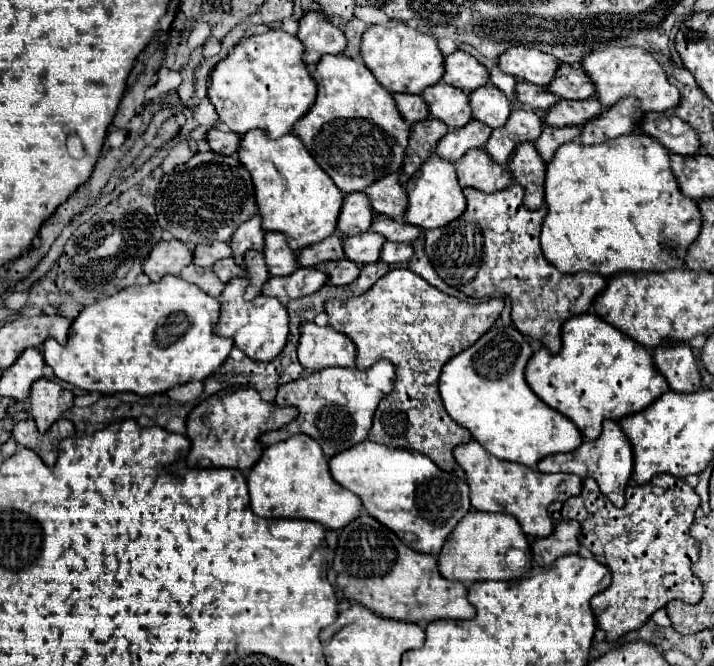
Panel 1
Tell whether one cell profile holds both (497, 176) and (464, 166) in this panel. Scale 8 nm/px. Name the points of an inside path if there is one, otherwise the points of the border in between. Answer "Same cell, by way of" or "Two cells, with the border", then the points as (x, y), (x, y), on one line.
Same cell, by way of (481, 167)

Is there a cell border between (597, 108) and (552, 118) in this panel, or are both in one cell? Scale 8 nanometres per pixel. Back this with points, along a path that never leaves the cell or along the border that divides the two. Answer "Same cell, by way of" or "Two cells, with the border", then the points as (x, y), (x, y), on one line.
Same cell, by way of (577, 117)

